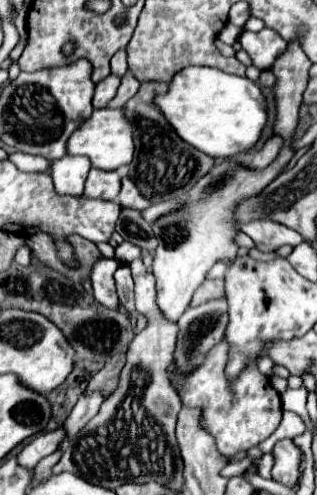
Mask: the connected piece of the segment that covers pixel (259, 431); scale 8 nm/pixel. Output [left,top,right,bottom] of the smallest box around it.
[171,341,281,458]

